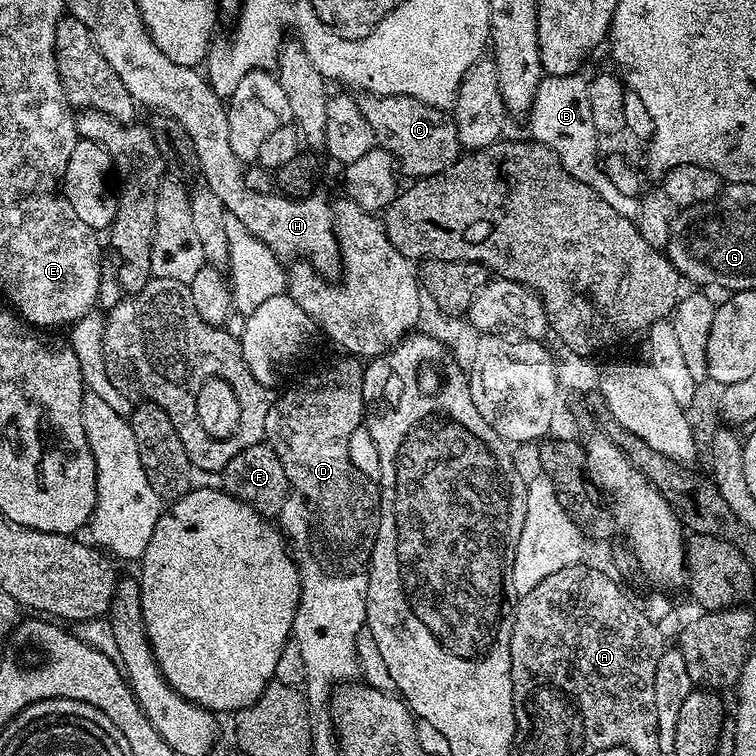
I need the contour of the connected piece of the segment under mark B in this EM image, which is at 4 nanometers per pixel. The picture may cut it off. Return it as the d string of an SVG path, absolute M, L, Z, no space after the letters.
M581 73L574 75L543 75L535 92L535 100L528 112L531 137L555 152L562 166L571 177L589 186L604 202L609 203L624 218L635 220L641 210L641 199L628 196L611 184L598 154L600 133L594 126L594 116L590 109L587 77Z

